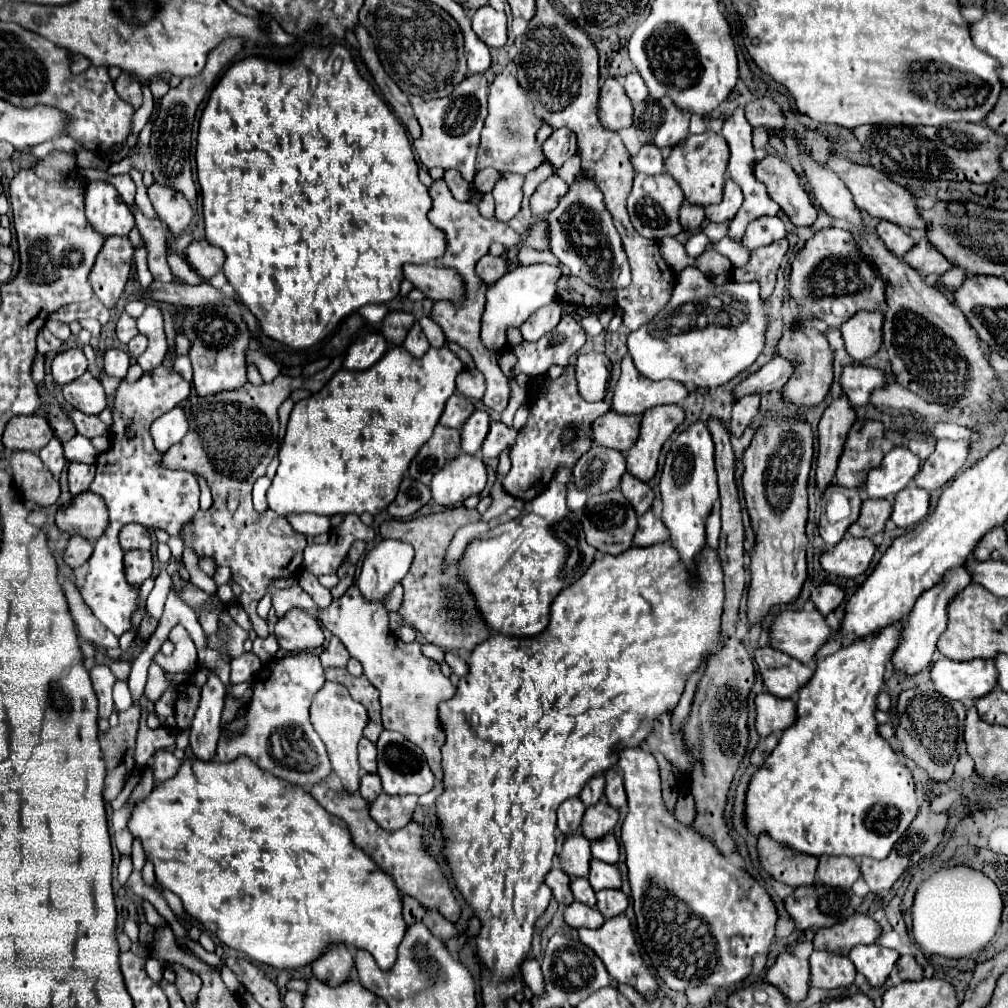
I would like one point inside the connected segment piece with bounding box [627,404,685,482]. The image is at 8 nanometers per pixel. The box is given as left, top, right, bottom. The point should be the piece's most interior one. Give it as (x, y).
(657, 425)

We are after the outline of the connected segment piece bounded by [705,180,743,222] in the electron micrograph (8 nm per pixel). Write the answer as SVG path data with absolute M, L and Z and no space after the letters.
M727 180L727 182L725 182L723 200L721 200L719 204L711 204L711 206L705 208L707 220L709 220L709 222L725 222L725 220L735 218L737 210L741 208L741 202L743 202L743 192L741 192L741 188L739 188L733 180Z

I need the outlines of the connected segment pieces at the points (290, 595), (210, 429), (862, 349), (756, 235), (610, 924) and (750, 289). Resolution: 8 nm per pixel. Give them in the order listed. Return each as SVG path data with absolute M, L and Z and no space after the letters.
M297 584L273 592L273 608L277 618L283 618L291 608L301 608L305 612L315 612L313 600L309 594L305 594Z
M329 366L309 378L279 374L267 384L253 386L247 382L237 390L225 390L207 398L191 392L191 396L181 404L189 422L189 432L179 444L171 446L171 450L161 456L163 468L199 472L207 480L213 492L213 506L207 512L197 512L191 522L185 524L181 538L197 556L209 556L219 566L231 568L233 580L245 590L239 596L239 602L259 638L269 636L267 622L255 614L255 608L265 596L269 584L277 578L299 576L303 548L309 544L325 544L329 534L305 536L295 532L285 518L271 510L265 514L255 512L251 488L257 478L265 476L269 462L279 452L279 406L297 388L309 388L311 392L321 390L333 372L335 368Z
M857 310L847 322L841 324L845 348L853 360L865 360L873 356L881 346L881 322L879 310Z
M763 216L753 220L743 236L743 248L747 250L755 250L757 246L765 246L769 242L781 240L787 236L785 224L779 216Z
M621 914L617 918L609 918L601 928L597 930L591 930L591 928L581 928L581 940L587 944L587 946L593 946L595 954L605 962L611 978L615 978L619 984L629 984L633 986L647 1002L653 1002L657 998L657 992L659 992L659 984L657 984L657 978L655 974L651 972L651 968L645 964L641 952L639 952L639 946L637 946L637 938L635 938L635 930L631 926L631 920Z
M685 268L677 278L673 296L667 306L639 330L631 332L627 338L627 346L635 368L649 380L669 378L686 387L717 388L719 384L727 384L731 378L735 378L739 372L743 372L755 362L755 358L763 350L765 330L767 314L759 298L757 282L727 282L719 286L711 282L711 278L705 278L705 274L701 274L699 270Z

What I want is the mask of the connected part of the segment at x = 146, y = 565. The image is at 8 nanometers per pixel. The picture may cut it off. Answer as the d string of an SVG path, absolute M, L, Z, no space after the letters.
M129 550L125 554L125 574L127 582L141 586L153 574L153 562L149 550Z

